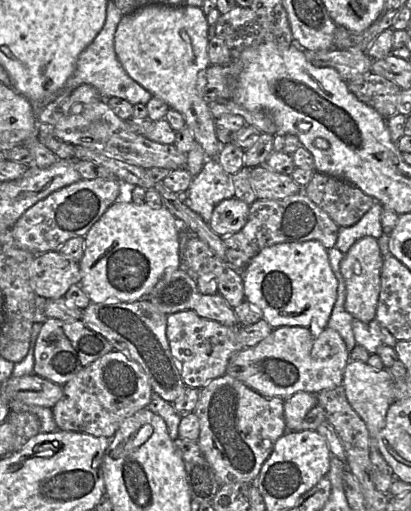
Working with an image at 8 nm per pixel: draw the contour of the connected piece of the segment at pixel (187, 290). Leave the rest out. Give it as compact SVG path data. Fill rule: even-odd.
M181 267L174 271L167 271L146 298L166 315L182 310L193 310L199 316L217 321L225 326L239 326L234 308L229 306L226 299L220 293L202 294L198 290L196 280Z

